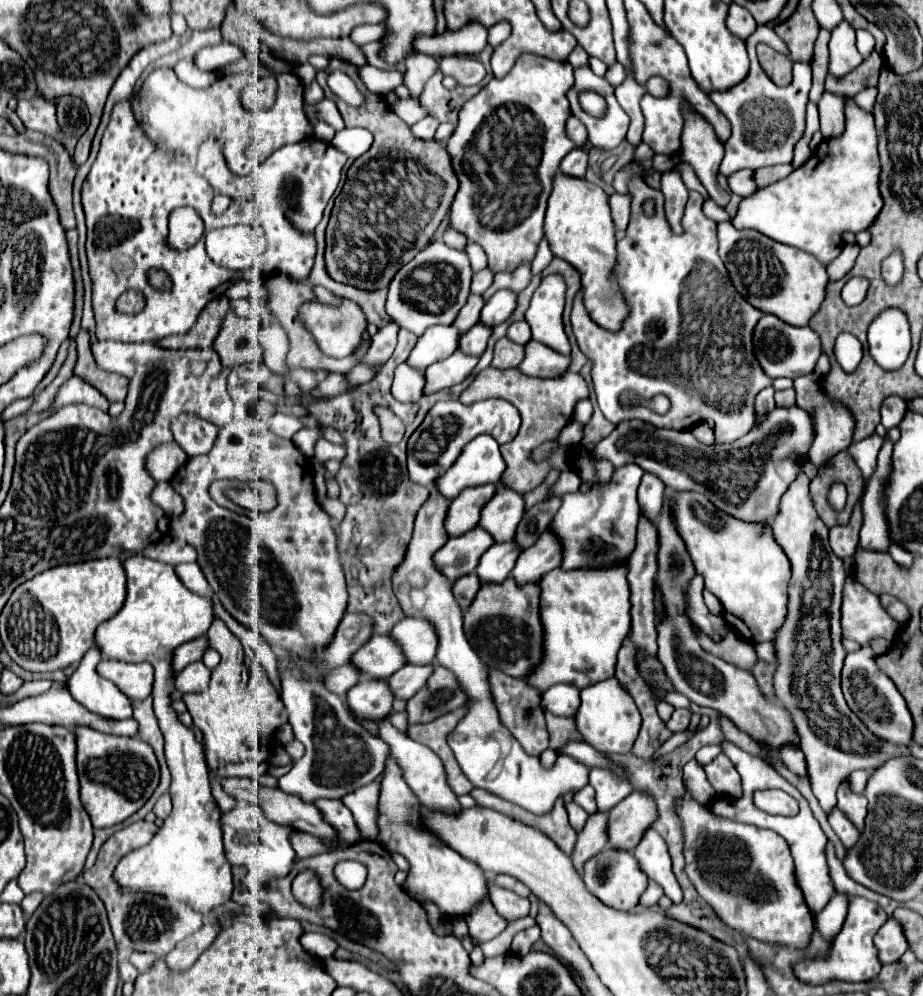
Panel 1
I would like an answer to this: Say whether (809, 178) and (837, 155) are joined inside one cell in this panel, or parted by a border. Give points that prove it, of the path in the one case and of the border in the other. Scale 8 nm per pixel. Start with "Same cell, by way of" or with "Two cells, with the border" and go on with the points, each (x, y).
Same cell, by way of (809, 179)

